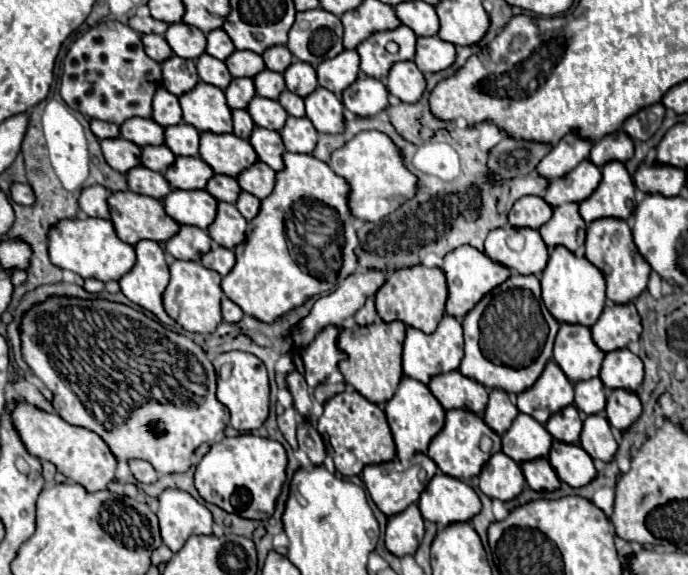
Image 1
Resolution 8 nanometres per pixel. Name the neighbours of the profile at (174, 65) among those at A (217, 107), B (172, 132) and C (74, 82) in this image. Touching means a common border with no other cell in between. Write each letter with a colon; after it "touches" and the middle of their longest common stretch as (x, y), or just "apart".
A: touches (189, 90)
B: apart
C: touches (161, 74)

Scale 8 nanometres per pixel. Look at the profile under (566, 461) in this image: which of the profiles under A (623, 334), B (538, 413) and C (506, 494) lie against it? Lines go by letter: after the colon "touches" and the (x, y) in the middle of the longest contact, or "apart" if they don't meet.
A: apart
B: apart
C: apart

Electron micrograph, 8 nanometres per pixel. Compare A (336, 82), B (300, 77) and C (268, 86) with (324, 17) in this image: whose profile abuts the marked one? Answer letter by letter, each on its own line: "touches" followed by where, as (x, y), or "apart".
A: touches (329, 58)
B: touches (305, 61)
C: apart

